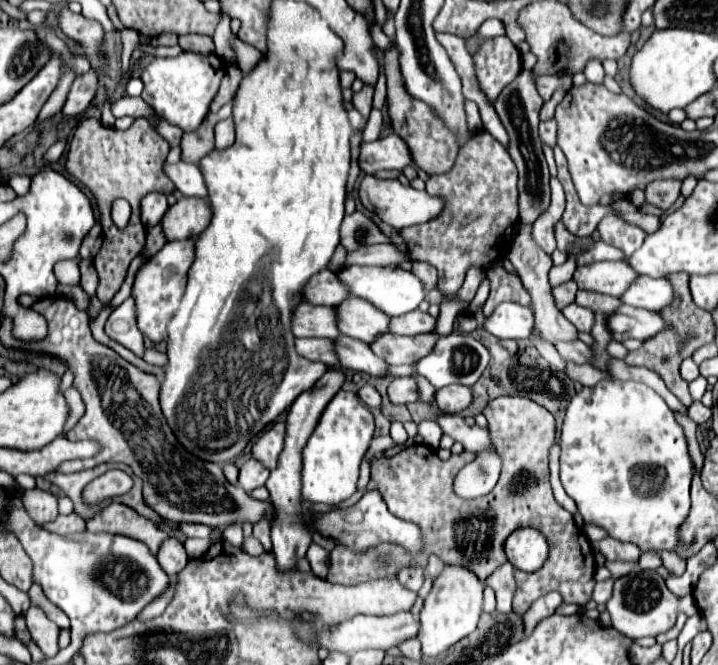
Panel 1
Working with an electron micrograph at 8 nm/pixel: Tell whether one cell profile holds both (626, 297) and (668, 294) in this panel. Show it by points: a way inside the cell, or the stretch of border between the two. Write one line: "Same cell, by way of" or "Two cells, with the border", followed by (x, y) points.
Same cell, by way of (647, 295)

